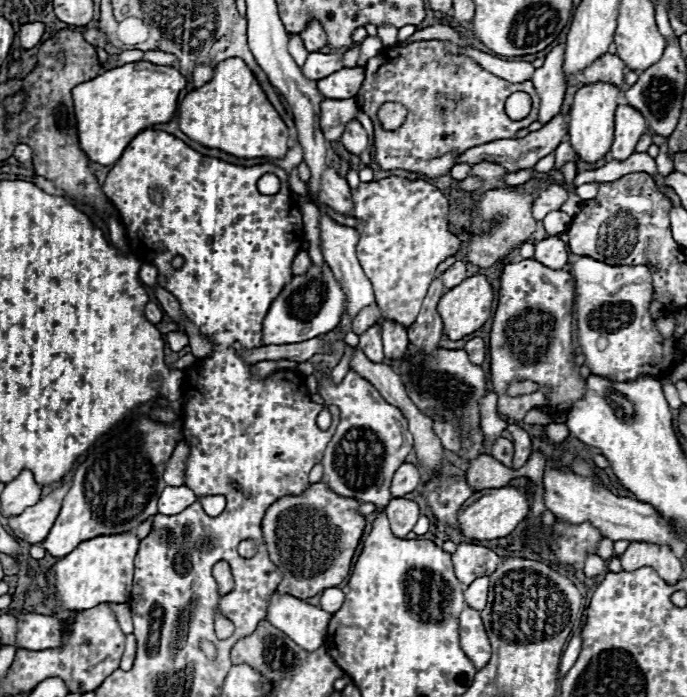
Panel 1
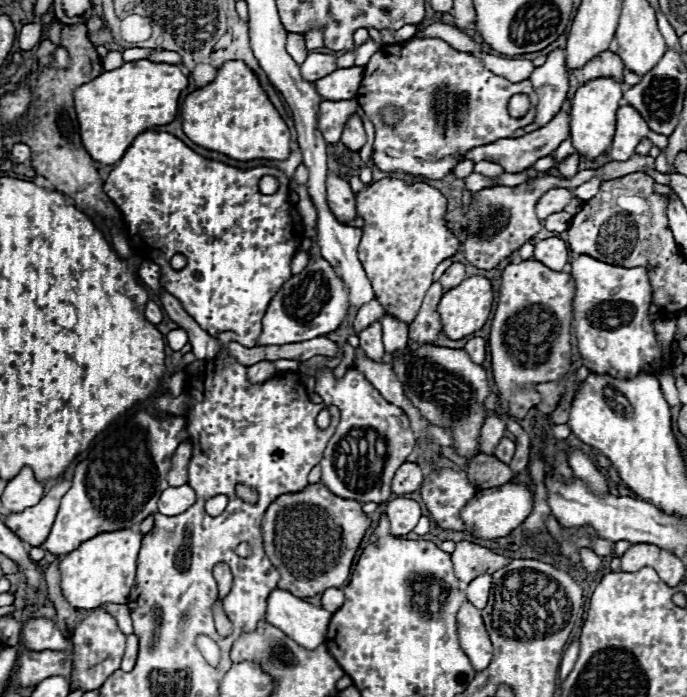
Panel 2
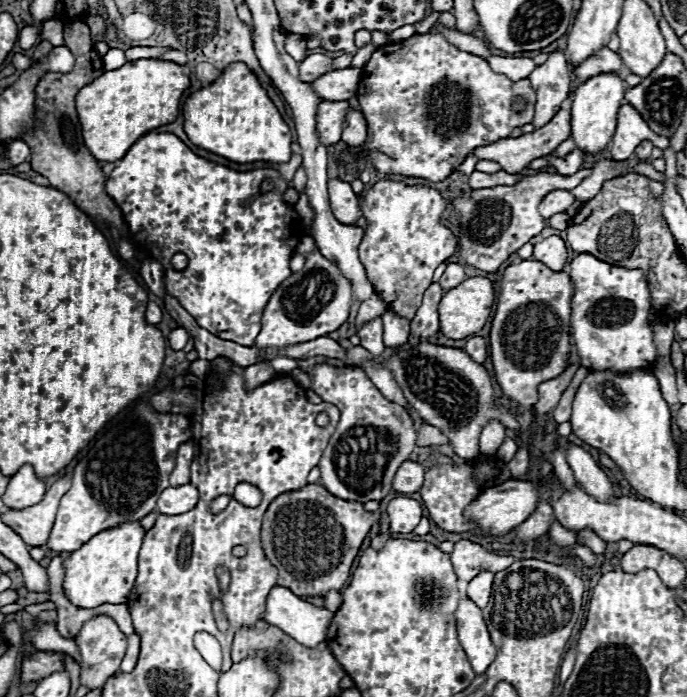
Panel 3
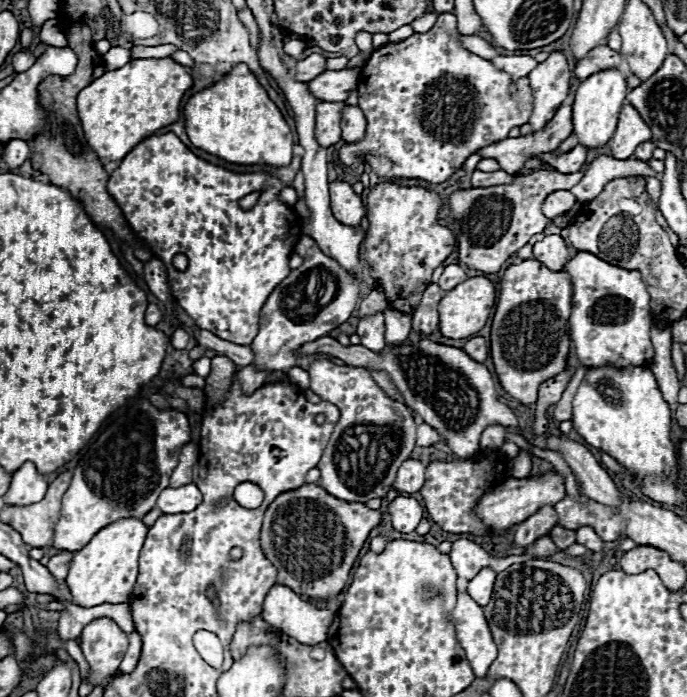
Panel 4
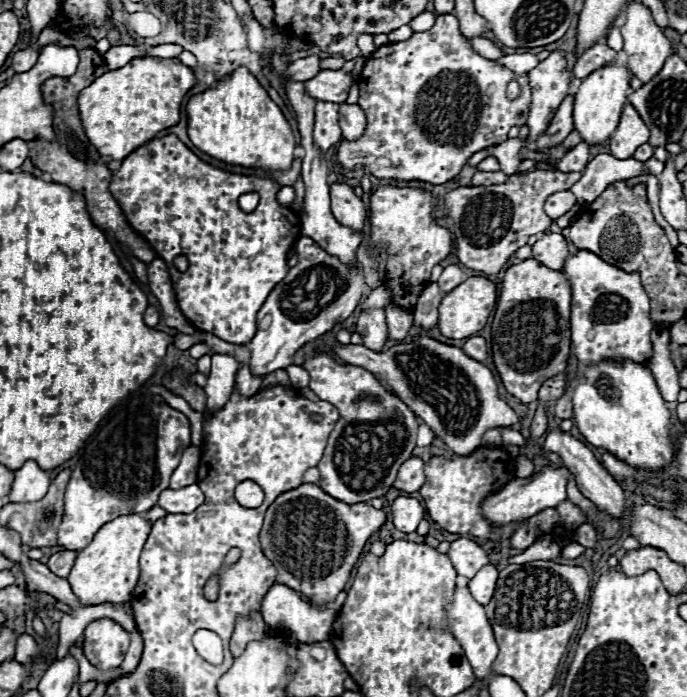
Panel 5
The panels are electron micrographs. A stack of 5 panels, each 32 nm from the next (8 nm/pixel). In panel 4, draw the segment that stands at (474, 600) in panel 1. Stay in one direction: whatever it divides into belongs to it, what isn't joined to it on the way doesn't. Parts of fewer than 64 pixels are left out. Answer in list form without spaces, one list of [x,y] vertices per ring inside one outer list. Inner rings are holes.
[[[482,568],[470,582],[468,582],[468,594],[472,600],[478,602],[478,606],[486,606],[492,596],[492,586],[496,580],[496,572],[490,568]]]

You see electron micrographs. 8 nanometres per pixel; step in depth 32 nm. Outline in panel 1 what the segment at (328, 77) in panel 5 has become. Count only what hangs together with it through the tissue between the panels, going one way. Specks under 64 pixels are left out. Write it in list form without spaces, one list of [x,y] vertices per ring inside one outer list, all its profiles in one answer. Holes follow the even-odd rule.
[[[342,68],[322,80],[318,80],[318,90],[324,98],[344,100],[354,98],[362,86],[364,68]]]

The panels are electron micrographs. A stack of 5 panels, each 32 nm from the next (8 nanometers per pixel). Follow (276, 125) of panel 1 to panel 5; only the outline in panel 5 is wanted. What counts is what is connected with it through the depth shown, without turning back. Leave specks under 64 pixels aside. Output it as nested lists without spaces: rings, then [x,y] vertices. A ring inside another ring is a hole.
[[[246,66],[236,68],[228,80],[218,82],[216,88],[208,88],[196,96],[192,96],[186,104],[186,116],[188,116],[188,136],[196,148],[202,152],[228,162],[238,164],[246,168],[264,168],[264,170],[288,170],[294,156],[294,136],[292,128],[286,122],[280,108],[270,100],[266,90],[260,86],[260,82],[248,72]]]

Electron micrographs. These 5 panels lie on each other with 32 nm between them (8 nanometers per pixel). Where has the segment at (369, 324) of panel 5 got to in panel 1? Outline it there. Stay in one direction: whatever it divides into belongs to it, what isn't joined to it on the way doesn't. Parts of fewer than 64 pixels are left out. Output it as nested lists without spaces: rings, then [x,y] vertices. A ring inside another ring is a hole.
[[[374,324],[372,328],[368,328],[362,336],[360,336],[360,344],[362,352],[368,356],[368,360],[372,362],[382,362],[384,354],[382,354],[382,340],[380,340],[380,328]]]

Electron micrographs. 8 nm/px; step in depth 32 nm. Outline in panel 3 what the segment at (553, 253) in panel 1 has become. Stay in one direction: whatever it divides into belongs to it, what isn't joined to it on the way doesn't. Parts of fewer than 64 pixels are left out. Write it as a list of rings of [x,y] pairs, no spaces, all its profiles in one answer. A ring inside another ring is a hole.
[[[550,236],[534,244],[534,260],[546,264],[554,272],[560,272],[568,262],[568,250],[564,240],[560,236]]]

